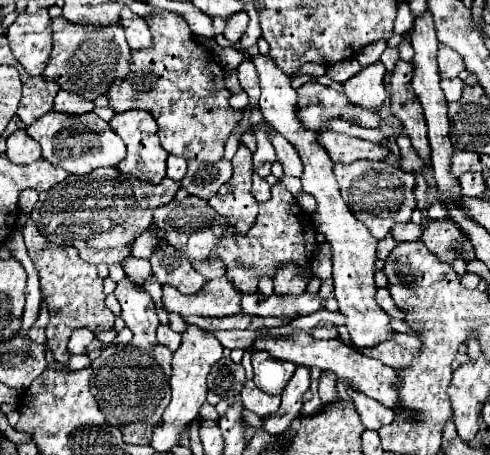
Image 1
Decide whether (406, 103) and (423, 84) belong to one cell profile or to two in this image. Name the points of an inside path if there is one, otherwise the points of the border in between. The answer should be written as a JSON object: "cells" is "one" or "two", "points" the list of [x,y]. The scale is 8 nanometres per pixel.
{"cells":"two","points":[[411,62],[413,64],[411,89],[415,92],[424,111],[431,150],[430,160]]}

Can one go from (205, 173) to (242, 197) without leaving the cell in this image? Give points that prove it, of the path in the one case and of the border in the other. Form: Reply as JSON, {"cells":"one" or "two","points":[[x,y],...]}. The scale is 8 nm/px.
{"cells":"two","points":[[207,201],[208,198],[211,198],[218,192],[222,184],[228,182],[232,177],[233,166],[231,161]]}

